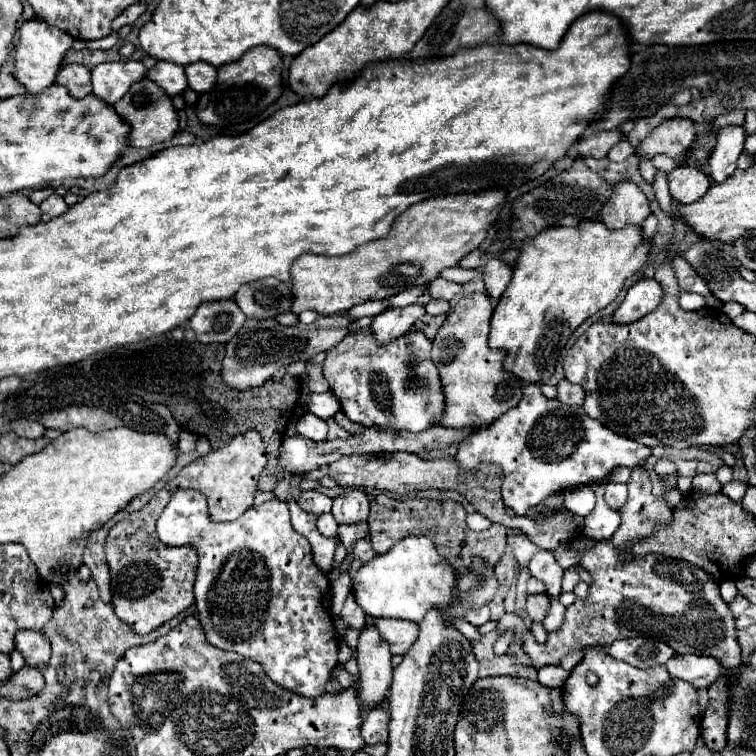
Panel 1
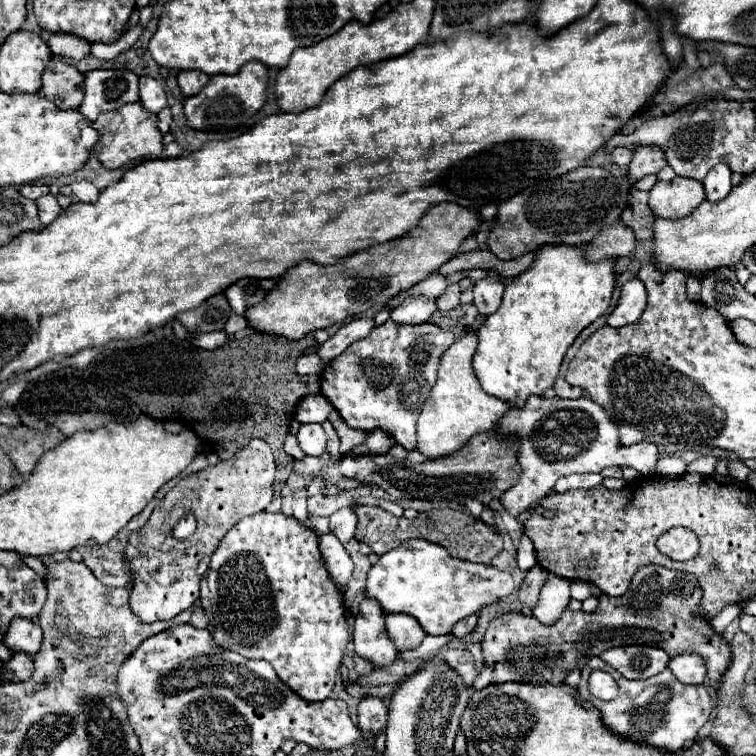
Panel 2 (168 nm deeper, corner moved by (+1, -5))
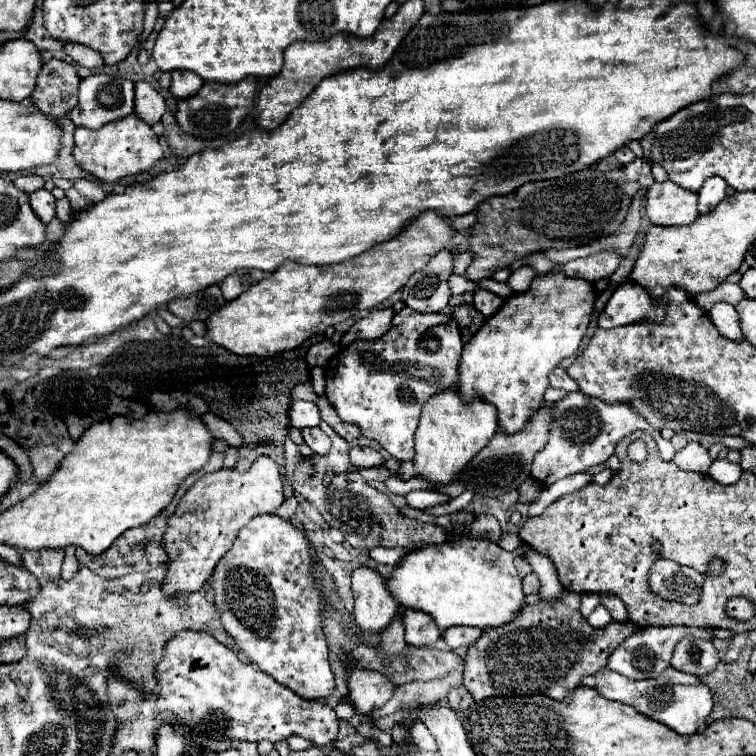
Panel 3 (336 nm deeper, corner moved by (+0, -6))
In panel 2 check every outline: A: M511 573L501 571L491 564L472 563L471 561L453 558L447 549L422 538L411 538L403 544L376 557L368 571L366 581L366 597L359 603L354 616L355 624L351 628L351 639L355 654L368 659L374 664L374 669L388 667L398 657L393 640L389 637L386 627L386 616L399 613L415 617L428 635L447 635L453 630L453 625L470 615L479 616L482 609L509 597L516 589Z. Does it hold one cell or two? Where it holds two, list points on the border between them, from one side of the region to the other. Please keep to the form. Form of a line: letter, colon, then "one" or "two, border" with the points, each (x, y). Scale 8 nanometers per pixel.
A: two, border (366, 596), (375, 599), (386, 615)

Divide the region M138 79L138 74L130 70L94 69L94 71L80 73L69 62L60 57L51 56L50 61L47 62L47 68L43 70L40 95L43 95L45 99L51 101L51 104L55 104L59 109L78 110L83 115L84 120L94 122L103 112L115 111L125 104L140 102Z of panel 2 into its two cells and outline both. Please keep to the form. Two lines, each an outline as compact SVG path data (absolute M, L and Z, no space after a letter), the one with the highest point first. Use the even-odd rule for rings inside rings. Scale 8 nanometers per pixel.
M51 56L47 68L43 70L40 95L51 101L59 109L78 110L84 98L84 73L60 57Z
M94 69L84 73L84 98L79 113L84 120L94 122L103 112L140 102L138 79L138 74L130 70Z

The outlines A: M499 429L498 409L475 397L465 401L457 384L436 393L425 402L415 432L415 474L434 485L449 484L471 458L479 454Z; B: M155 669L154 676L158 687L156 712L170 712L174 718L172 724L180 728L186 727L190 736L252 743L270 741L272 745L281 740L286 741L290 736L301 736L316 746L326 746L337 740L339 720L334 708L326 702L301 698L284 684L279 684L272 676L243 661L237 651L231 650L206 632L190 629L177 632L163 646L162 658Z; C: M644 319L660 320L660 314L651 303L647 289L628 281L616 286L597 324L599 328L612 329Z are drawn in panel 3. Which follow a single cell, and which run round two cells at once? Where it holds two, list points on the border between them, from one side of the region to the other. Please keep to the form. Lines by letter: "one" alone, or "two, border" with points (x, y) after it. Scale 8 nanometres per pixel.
A: one
B: one
C: one

